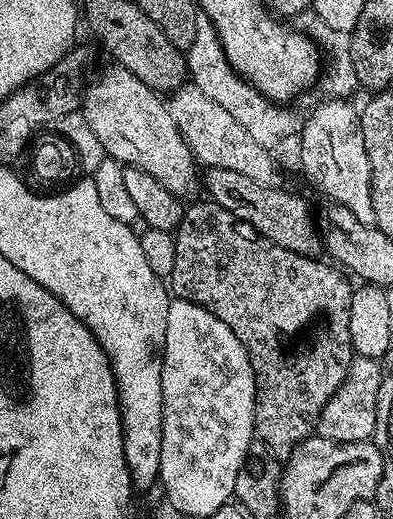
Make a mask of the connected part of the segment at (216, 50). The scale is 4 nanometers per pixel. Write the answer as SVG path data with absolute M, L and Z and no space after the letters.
M207 19L197 22L195 43L191 43L187 51L187 77L196 89L207 95L207 99L219 103L223 111L235 115L243 131L247 131L247 135L251 135L251 139L255 139L255 143L259 143L265 149L276 150L275 147L280 141L285 141L288 137L296 138L301 132L303 121L300 116L297 118L289 107L282 107L264 97L230 67L216 28Z

